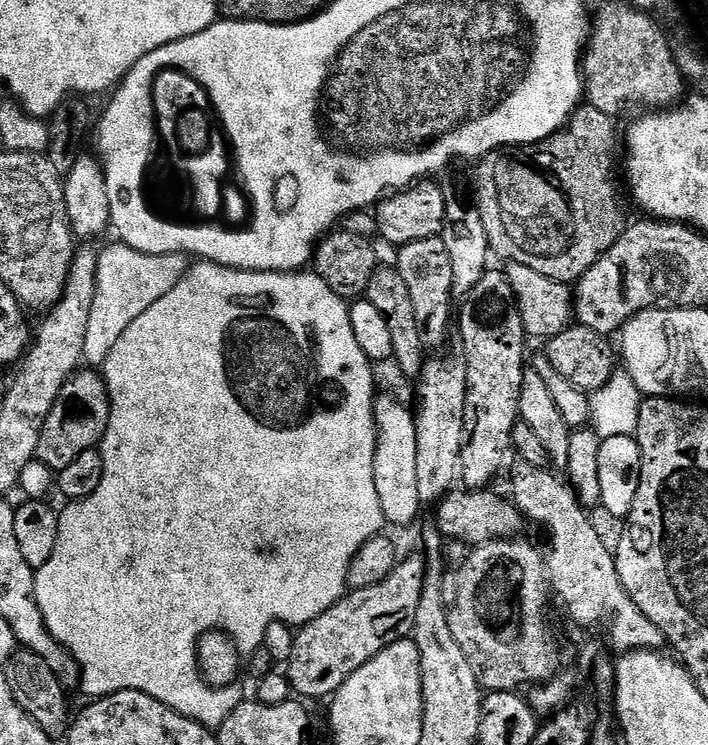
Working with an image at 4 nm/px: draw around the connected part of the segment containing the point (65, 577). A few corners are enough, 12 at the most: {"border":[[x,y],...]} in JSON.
{"border":[[196,262],[102,367],[35,569],[88,698],[349,591],[373,365],[312,270]]}

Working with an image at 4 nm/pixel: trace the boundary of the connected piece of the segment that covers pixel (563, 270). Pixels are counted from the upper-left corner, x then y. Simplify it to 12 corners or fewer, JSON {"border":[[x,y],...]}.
{"border":[[587,102],[497,148],[488,247],[571,285],[624,233],[616,124]]}

